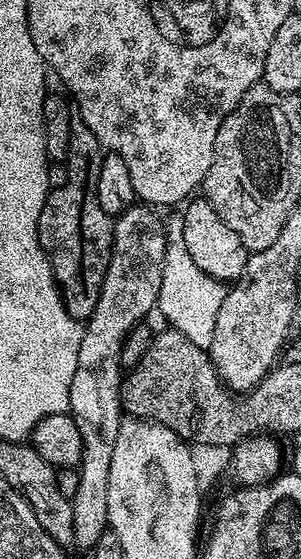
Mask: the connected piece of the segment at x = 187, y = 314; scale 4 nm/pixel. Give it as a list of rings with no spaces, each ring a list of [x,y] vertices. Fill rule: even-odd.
[[[169,223],[166,228],[168,245],[166,258],[162,266],[162,286],[156,299],[158,312],[168,319],[167,323],[177,328],[194,346],[208,350],[214,338],[214,322],[218,322],[218,310],[222,310],[222,302],[226,291],[221,281],[210,278],[206,270],[195,264],[194,258],[186,250],[184,229],[179,223]]]

